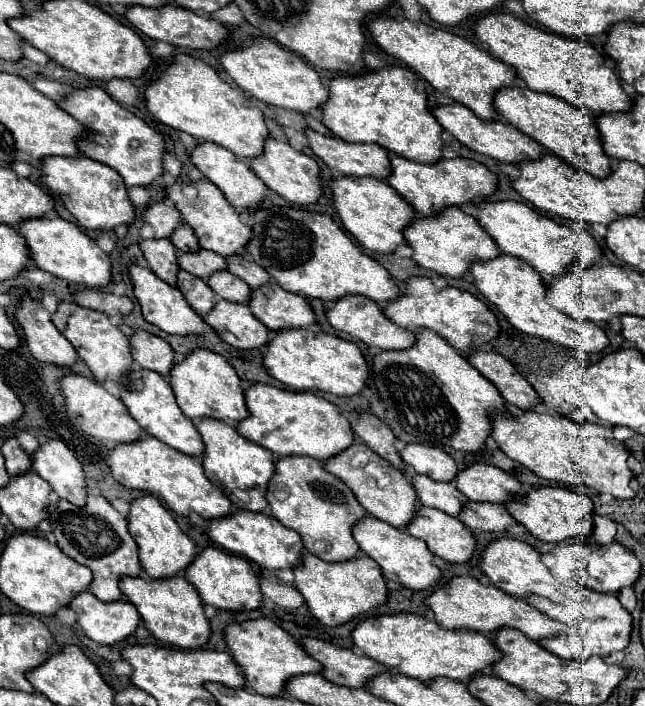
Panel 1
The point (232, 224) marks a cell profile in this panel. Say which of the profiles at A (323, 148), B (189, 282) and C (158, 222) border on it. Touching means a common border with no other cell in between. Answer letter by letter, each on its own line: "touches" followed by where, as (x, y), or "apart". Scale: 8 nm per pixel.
A: apart
B: apart
C: touches (177, 209)

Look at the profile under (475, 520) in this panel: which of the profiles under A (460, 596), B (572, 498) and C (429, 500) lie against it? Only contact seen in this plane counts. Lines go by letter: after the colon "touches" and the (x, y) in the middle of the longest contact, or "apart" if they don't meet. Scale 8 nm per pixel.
A: apart
B: touches (510, 514)
C: touches (462, 508)

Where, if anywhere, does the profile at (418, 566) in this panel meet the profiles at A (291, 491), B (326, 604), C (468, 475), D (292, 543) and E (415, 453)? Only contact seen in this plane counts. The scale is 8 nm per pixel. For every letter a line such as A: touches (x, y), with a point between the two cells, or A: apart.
A: touches (354, 536)
B: touches (376, 563)
C: apart
D: apart
E: apart

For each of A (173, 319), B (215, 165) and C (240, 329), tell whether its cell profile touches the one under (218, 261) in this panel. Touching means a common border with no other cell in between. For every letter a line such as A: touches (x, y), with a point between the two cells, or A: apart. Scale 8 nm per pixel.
A: apart
B: apart
C: apart

